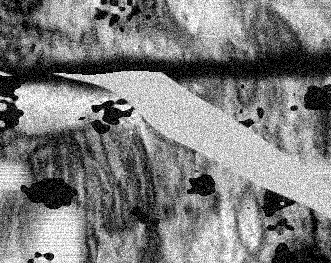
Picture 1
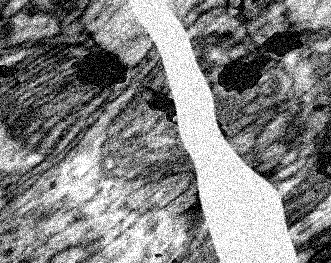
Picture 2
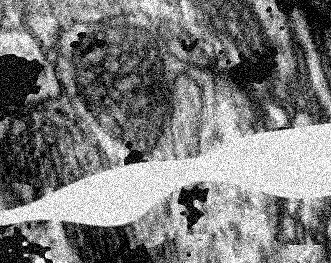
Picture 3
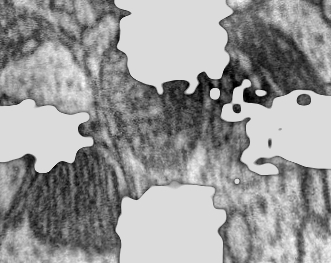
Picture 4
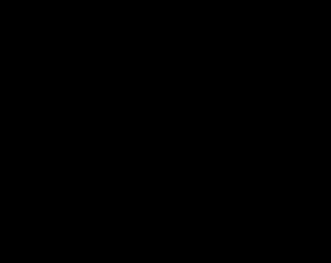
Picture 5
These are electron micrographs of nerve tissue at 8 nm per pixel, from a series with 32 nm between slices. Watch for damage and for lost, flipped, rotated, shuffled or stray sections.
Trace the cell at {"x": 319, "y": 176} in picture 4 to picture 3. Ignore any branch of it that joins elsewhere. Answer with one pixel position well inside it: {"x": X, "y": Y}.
{"x": 286, "y": 236}

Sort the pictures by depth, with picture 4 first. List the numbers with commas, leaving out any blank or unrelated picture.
4, 1, 2, 3

